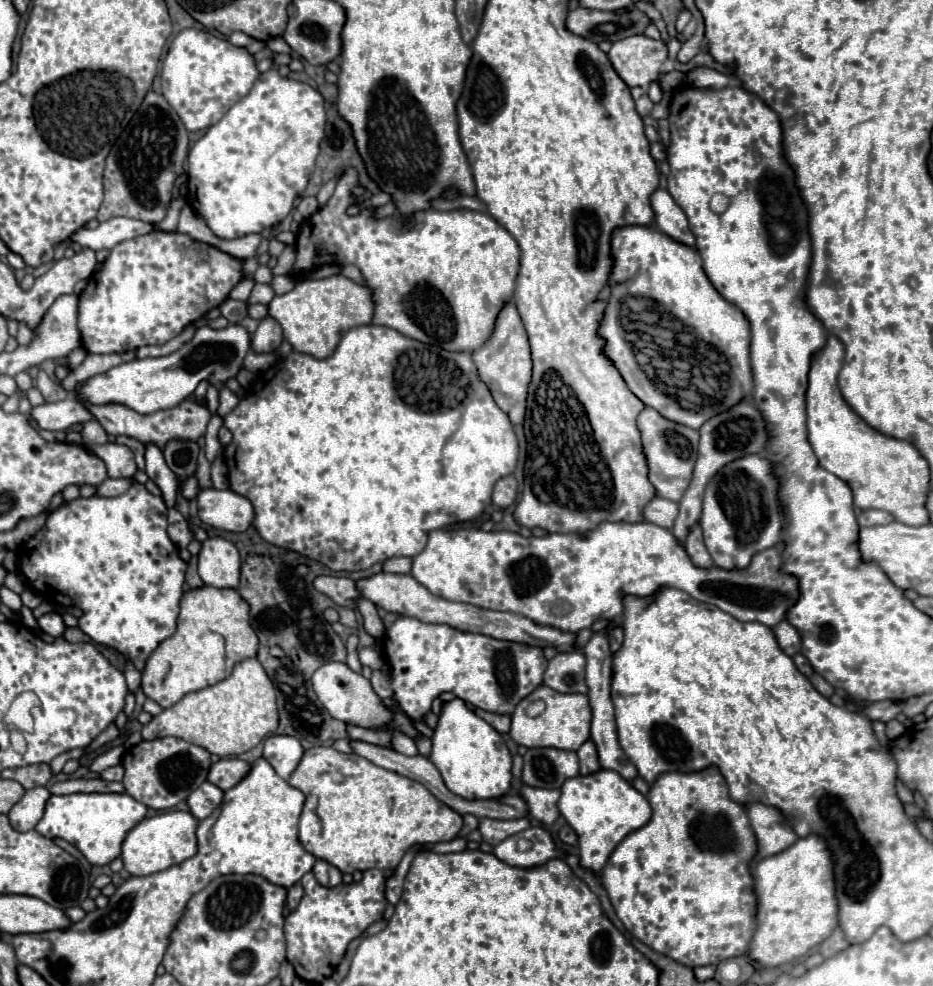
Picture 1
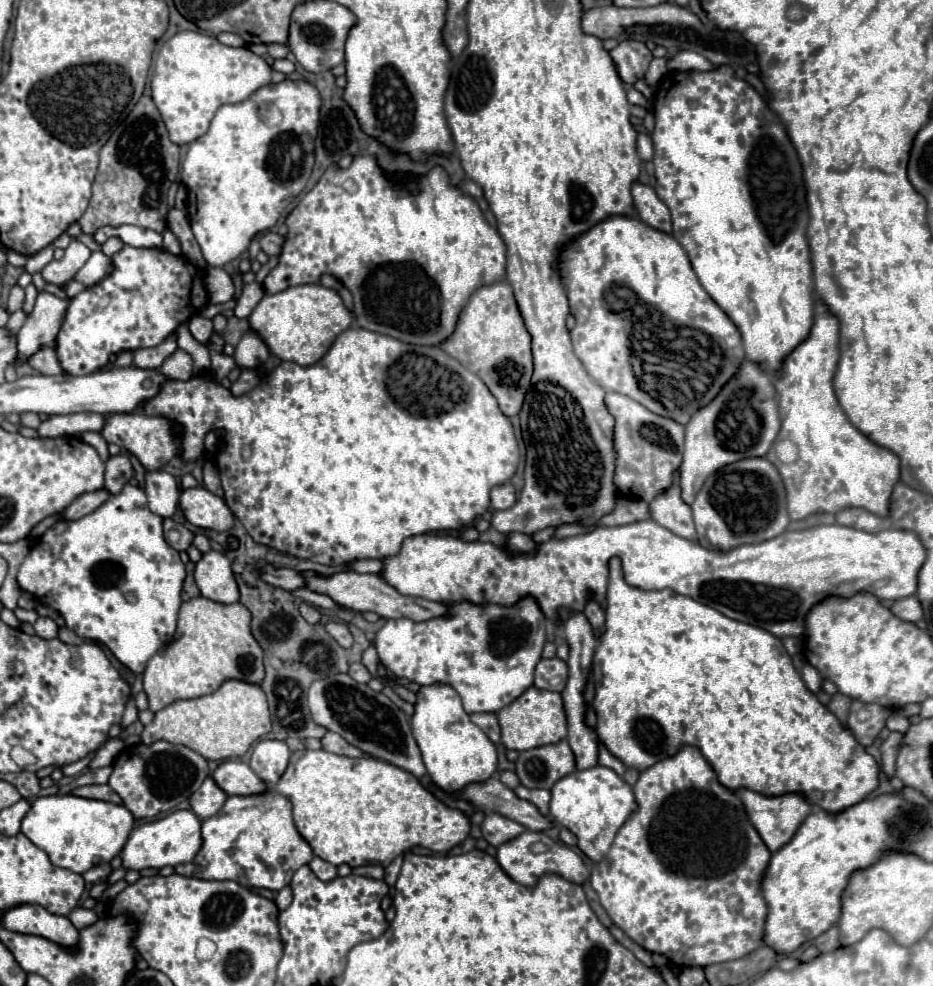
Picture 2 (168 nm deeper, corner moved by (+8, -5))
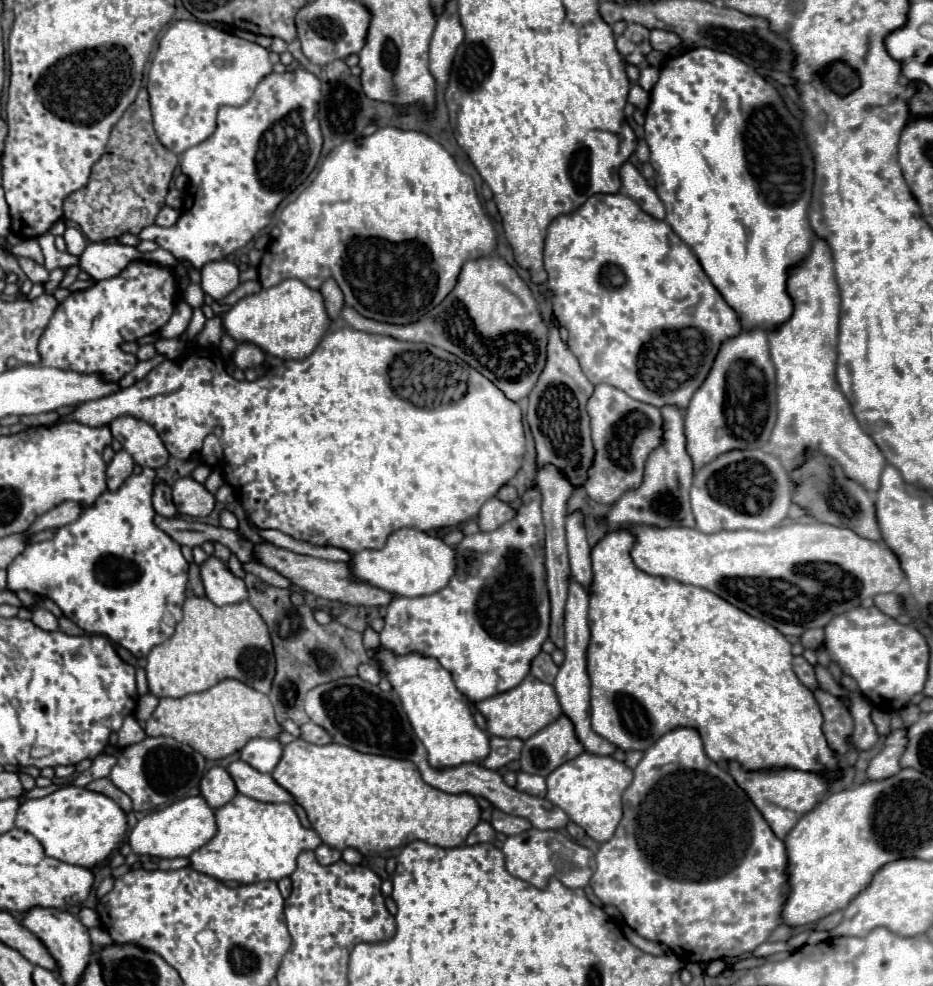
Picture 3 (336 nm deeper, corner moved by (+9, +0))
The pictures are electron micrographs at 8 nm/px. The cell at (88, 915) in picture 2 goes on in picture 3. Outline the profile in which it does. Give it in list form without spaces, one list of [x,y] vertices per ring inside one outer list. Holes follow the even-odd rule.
[[[82,908],[80,910],[80,922],[86,926],[86,928],[94,928],[94,926],[100,926],[100,920],[98,920],[98,914],[90,908]]]

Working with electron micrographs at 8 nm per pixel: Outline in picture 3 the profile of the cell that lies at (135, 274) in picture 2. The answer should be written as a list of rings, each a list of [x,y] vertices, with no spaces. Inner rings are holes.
[[[132,262],[118,276],[94,282],[88,290],[74,292],[64,302],[58,304],[56,312],[52,314],[46,326],[46,332],[42,332],[42,340],[38,342],[40,364],[62,370],[74,370],[78,374],[98,374],[106,382],[118,382],[124,374],[134,370],[134,364],[130,364],[132,354],[126,354],[122,350],[122,344],[140,340],[142,336],[160,330],[174,312],[176,294],[178,294],[178,280],[170,268],[150,262]]]

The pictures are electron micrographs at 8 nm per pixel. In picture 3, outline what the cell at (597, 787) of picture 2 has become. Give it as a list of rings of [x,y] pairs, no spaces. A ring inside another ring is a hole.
[[[582,752],[548,774],[546,798],[560,806],[572,822],[582,826],[590,838],[606,842],[614,836],[614,830],[622,818],[622,792],[630,786],[630,782],[632,770],[624,762],[618,762],[612,756]]]

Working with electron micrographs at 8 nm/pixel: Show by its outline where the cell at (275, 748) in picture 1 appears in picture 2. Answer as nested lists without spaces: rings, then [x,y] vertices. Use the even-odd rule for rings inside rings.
[[[259,741],[251,753],[251,769],[269,785],[277,785],[279,777],[285,773],[287,765],[289,765],[289,757],[291,751],[285,745],[285,741]]]

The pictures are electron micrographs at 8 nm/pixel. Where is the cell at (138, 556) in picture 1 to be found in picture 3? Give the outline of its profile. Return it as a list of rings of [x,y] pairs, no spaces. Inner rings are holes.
[[[146,468],[138,476],[130,476],[120,490],[106,490],[92,508],[86,508],[76,522],[62,526],[52,540],[28,544],[6,568],[8,590],[28,590],[36,596],[50,598],[60,606],[64,616],[76,622],[84,632],[102,634],[130,650],[136,658],[148,656],[156,644],[162,644],[174,634],[174,626],[182,620],[188,582],[188,562],[180,552],[180,544],[154,526],[154,478],[156,470],[152,468]]]

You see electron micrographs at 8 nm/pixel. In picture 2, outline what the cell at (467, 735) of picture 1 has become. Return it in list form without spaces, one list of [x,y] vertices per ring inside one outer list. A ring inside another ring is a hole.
[[[449,685],[421,687],[421,691],[417,693],[417,705],[415,715],[411,717],[411,727],[413,737],[421,749],[427,773],[439,789],[447,793],[459,793],[469,783],[489,781],[497,773],[495,745],[475,723],[471,723],[453,687]]]

